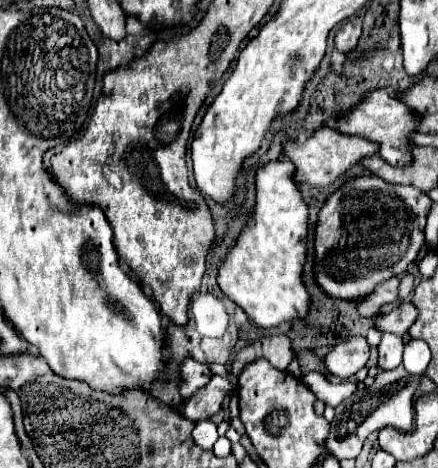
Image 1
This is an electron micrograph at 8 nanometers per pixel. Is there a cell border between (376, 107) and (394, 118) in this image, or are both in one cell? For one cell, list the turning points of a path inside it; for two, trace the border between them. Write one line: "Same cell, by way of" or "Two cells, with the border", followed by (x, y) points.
Same cell, by way of (386, 109)

